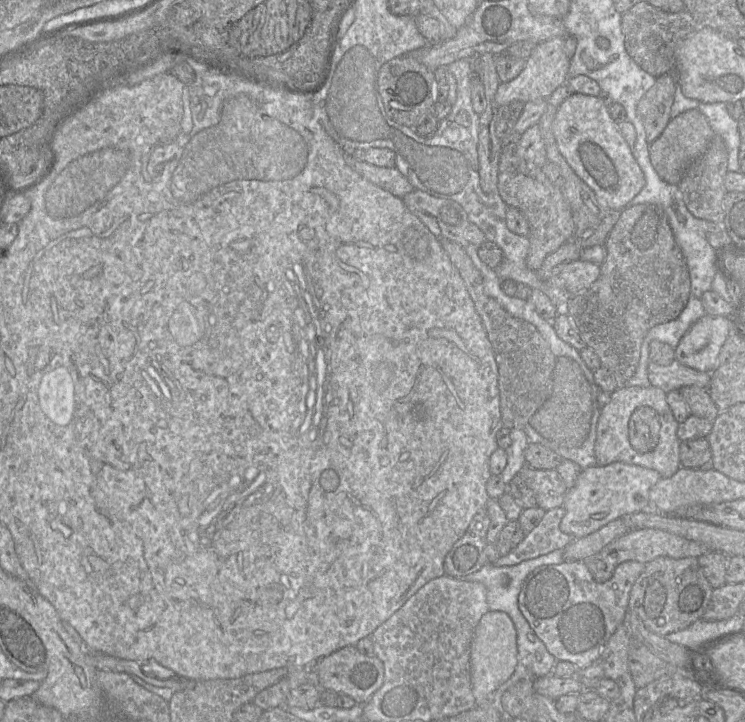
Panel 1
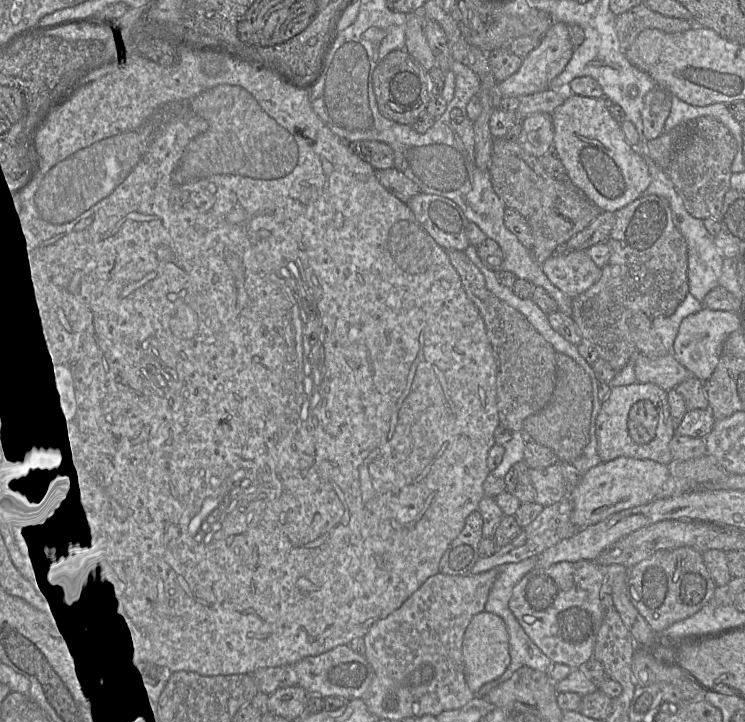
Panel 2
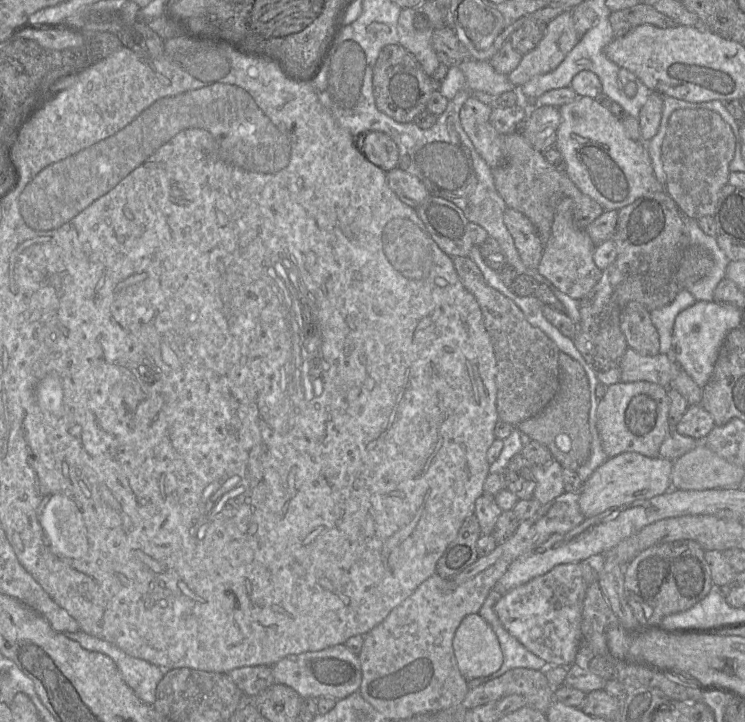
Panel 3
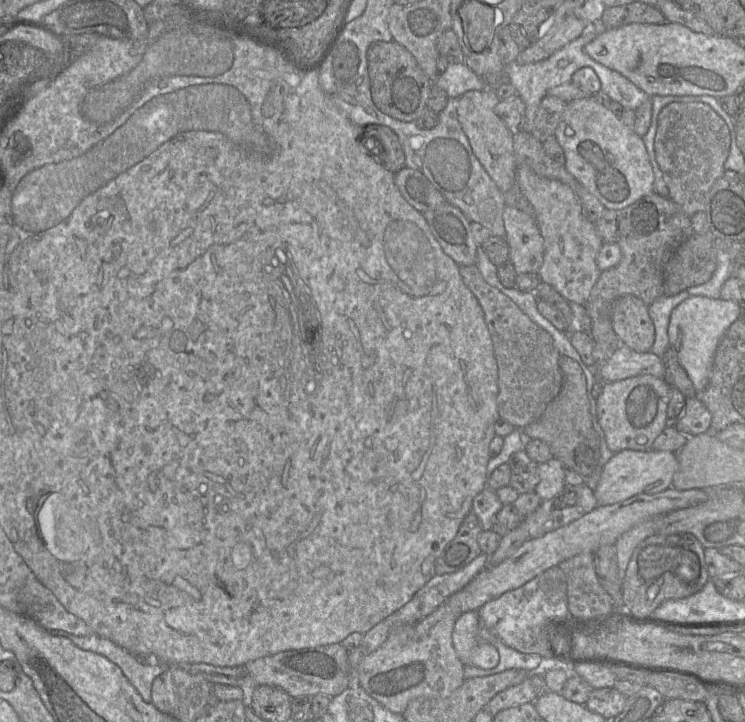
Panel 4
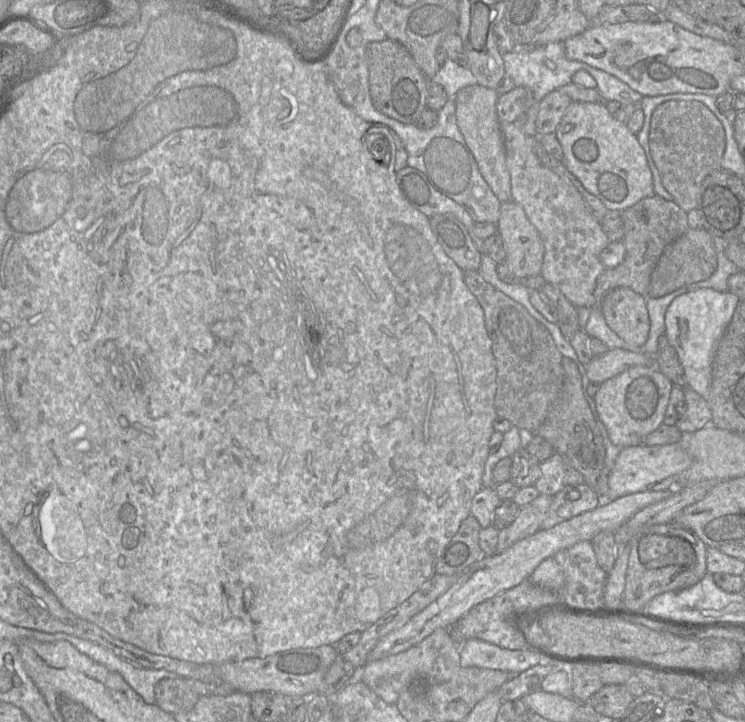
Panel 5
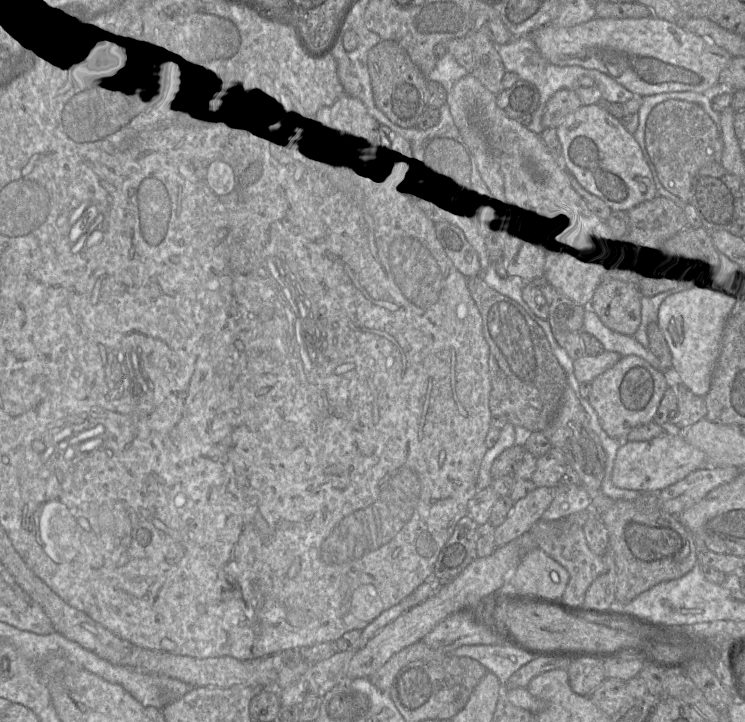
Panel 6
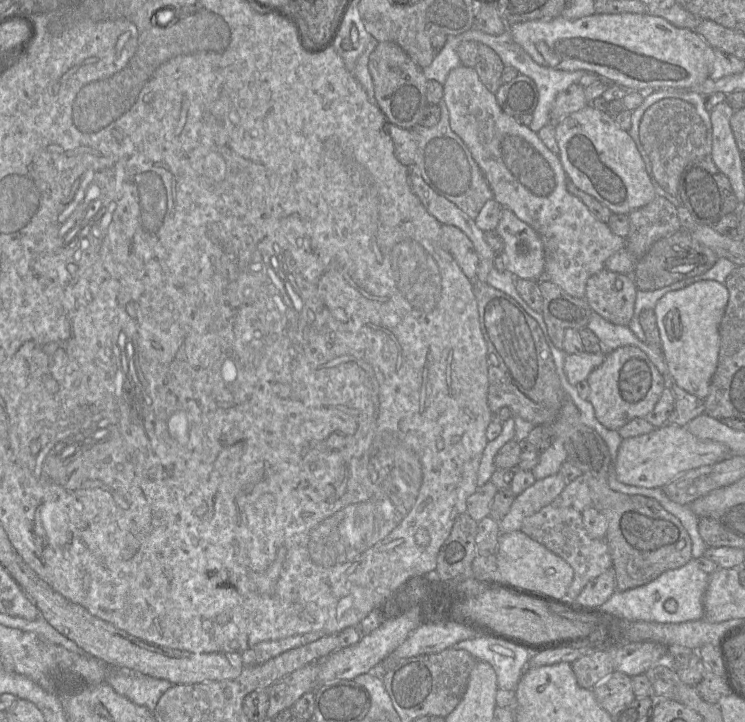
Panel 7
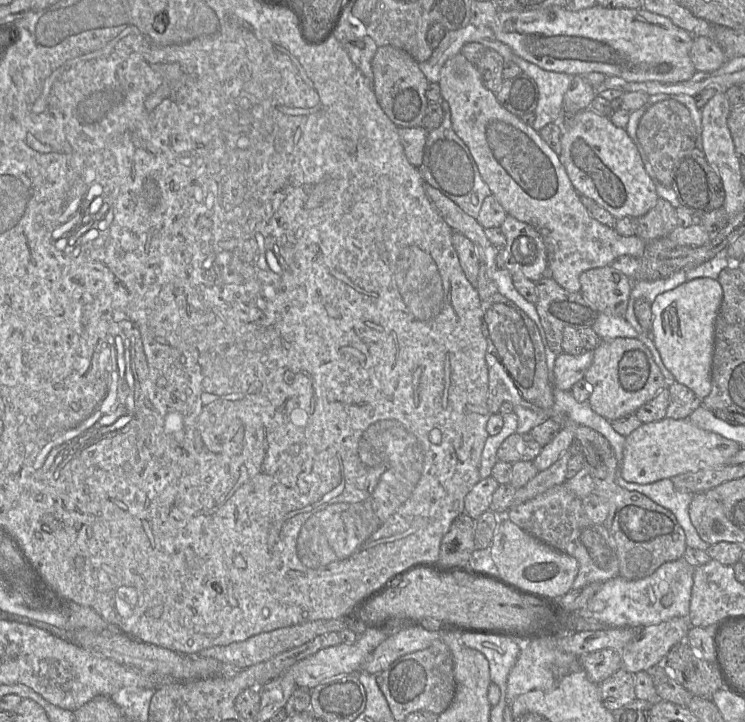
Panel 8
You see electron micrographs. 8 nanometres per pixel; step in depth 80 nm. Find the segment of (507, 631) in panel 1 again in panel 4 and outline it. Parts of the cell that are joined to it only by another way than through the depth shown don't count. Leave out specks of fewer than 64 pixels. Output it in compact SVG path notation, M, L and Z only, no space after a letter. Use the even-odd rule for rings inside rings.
M477 611L463 613L456 619L452 631L452 644L464 665L491 669L499 663L498 650L489 643L479 643Z

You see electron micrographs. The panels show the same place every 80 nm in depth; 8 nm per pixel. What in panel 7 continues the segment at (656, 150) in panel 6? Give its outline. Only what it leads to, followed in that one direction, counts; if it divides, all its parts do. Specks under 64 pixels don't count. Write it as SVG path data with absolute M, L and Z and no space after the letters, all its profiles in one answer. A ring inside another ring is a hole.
M666 98L649 107L640 122L641 144L652 164L652 171L661 188L678 197L680 176L692 161L706 156L707 129L695 107L677 98Z

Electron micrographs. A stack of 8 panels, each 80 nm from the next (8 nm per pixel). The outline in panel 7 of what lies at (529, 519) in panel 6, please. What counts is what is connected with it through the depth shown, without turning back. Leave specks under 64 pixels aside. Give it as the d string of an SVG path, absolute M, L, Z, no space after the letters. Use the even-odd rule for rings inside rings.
M560 472L536 480L532 486L515 497L508 513L499 522L499 533L520 530L523 520L553 503L565 485Z

